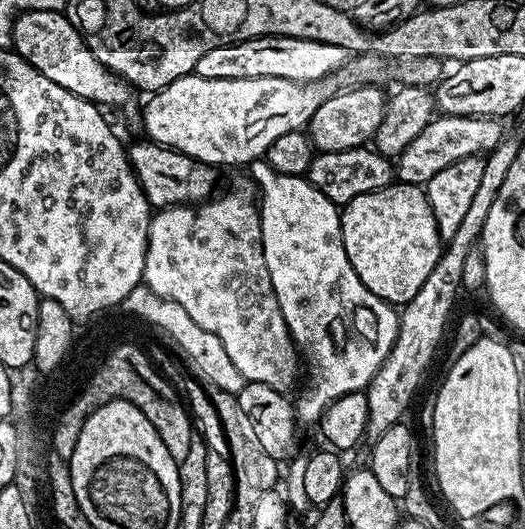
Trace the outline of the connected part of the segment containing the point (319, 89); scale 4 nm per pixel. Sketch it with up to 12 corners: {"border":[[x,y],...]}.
{"border":[[332,78],[212,79],[154,91],[152,142],[241,167],[308,128]]}

